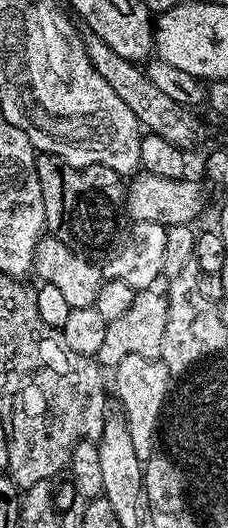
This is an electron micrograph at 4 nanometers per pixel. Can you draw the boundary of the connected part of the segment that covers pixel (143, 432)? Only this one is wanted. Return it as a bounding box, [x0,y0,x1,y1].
[111,354,169,462]

